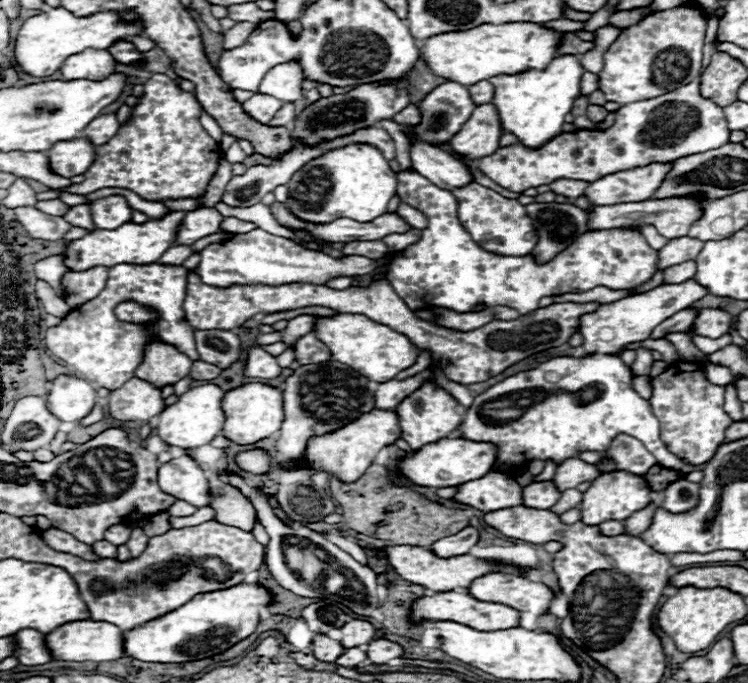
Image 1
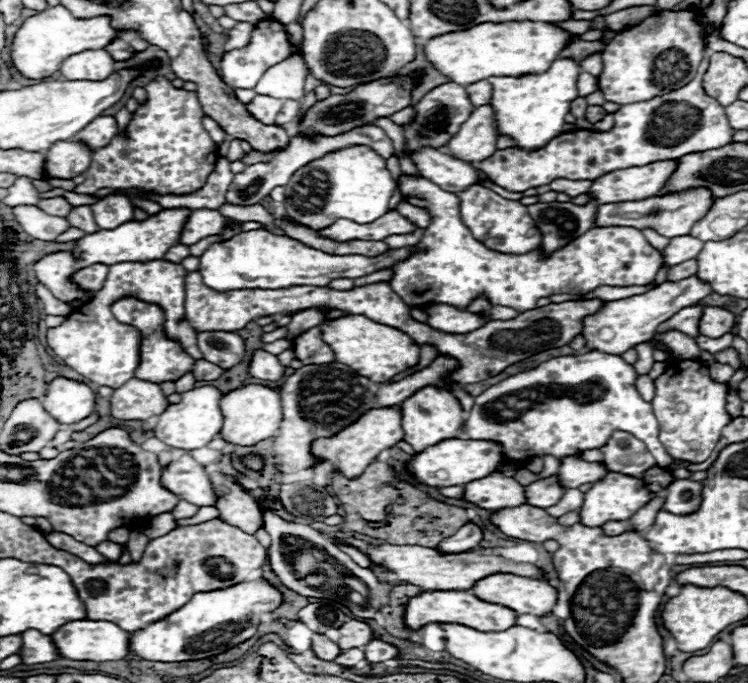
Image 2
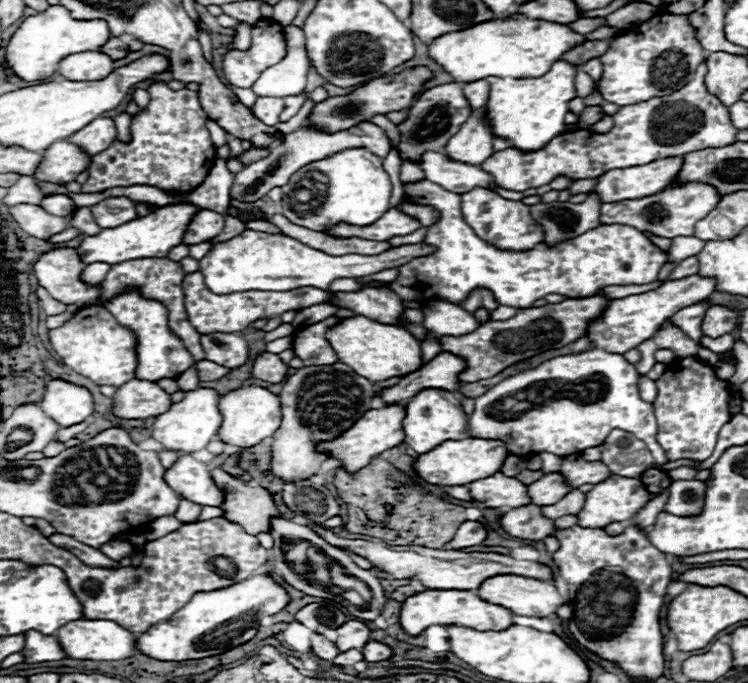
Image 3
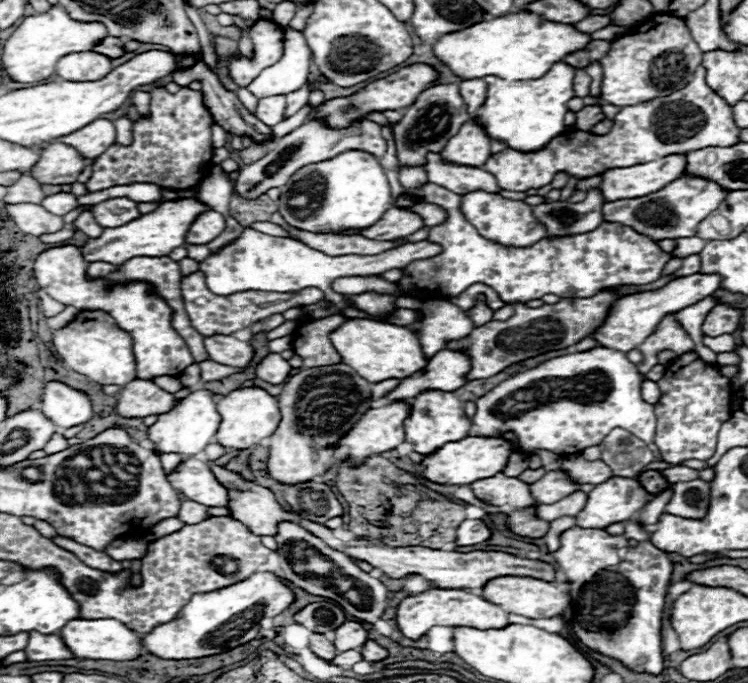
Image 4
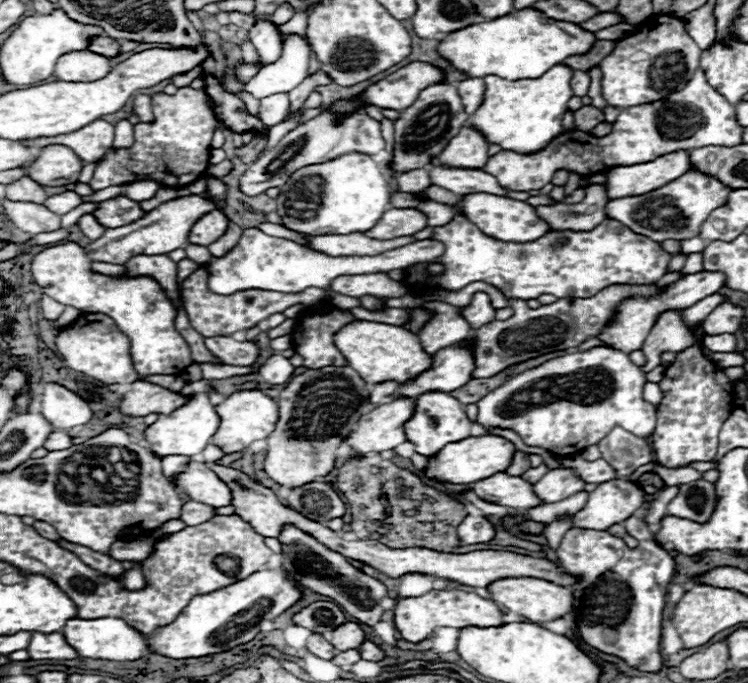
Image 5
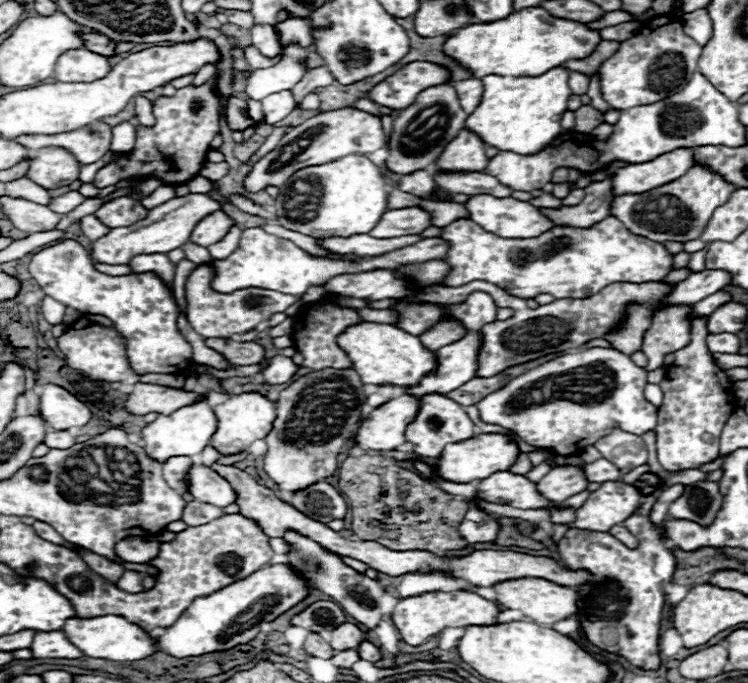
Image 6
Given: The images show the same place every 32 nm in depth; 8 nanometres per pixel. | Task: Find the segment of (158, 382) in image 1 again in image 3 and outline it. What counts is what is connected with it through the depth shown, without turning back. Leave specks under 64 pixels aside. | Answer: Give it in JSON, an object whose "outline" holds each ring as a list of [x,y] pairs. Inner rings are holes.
{"outline":[[[132,288],[110,298],[102,306],[116,318],[120,326],[132,330],[136,336],[136,356],[138,356],[136,378],[152,382],[156,382],[158,378],[178,378],[194,364],[194,358],[184,348],[184,342],[168,328],[168,308],[162,302],[148,300],[142,296],[140,290]]]}

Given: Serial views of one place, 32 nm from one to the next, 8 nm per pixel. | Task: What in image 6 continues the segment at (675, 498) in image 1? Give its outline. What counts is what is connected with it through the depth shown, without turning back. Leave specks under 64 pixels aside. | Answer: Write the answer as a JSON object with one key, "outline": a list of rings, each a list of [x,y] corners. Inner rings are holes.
{"outline":[[[696,482],[686,486],[686,492],[670,504],[668,514],[678,520],[690,520],[700,526],[710,526],[722,508],[718,482]]]}

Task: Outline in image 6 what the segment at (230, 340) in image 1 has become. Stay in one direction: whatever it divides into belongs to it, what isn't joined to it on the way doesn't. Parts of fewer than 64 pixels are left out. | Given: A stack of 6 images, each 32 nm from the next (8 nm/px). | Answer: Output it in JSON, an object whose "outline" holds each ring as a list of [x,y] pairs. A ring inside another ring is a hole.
{"outline":[[[210,338],[206,340],[208,346],[212,346],[214,350],[222,352],[232,364],[238,366],[250,366],[250,364],[258,364],[264,358],[264,348],[256,342],[234,342],[234,340],[218,340],[218,338]]]}

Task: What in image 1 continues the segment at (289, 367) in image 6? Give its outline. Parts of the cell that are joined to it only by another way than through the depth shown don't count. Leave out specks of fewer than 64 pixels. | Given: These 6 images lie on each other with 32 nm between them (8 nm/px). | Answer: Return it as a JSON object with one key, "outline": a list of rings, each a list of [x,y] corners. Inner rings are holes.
{"outline":[[[250,348],[248,364],[246,364],[246,376],[272,380],[272,378],[278,378],[280,372],[282,372],[282,368],[274,356],[270,356],[262,348]]]}

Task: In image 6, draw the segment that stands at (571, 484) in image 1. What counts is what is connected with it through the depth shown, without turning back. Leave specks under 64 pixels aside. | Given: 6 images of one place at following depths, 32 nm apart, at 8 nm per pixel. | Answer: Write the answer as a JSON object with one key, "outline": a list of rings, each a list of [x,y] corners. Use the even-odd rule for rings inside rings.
{"outline":[[[570,456],[568,464],[570,464],[570,466],[584,464],[584,468],[586,468],[586,476],[588,476],[590,482],[600,482],[600,484],[602,484],[602,482],[610,482],[610,480],[620,480],[620,478],[622,478],[620,470],[618,470],[612,462],[602,460],[602,458],[596,460],[596,462],[592,462],[592,464],[586,464],[586,462],[582,462],[580,458]]]}

